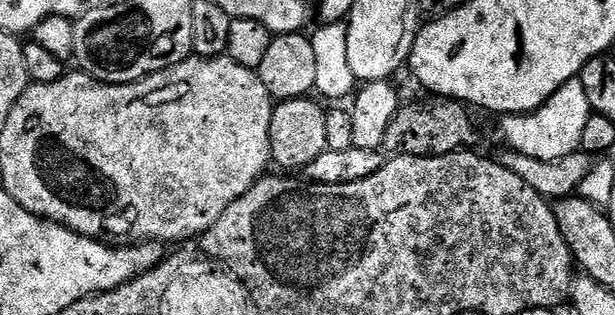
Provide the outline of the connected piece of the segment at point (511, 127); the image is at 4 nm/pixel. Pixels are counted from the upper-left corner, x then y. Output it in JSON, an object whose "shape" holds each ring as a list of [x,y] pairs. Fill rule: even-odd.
{"shape":[[[577,77],[566,81],[566,85],[562,85],[562,89],[553,93],[538,109],[526,111],[523,115],[503,116],[499,120],[500,131],[511,150],[526,157],[538,157],[538,161],[554,161],[580,150],[582,129],[591,114],[582,81]]]}

